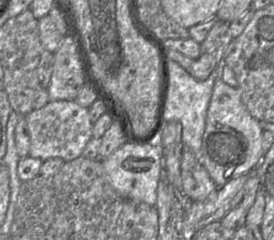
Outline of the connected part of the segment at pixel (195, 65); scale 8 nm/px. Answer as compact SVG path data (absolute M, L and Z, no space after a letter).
M217 20L214 26L210 29L205 40L200 44L200 54L197 58L190 58L179 51L168 50L169 59L181 65L191 76L197 80L206 80L210 74L223 62L223 55L228 44L233 37L230 34L228 22Z

